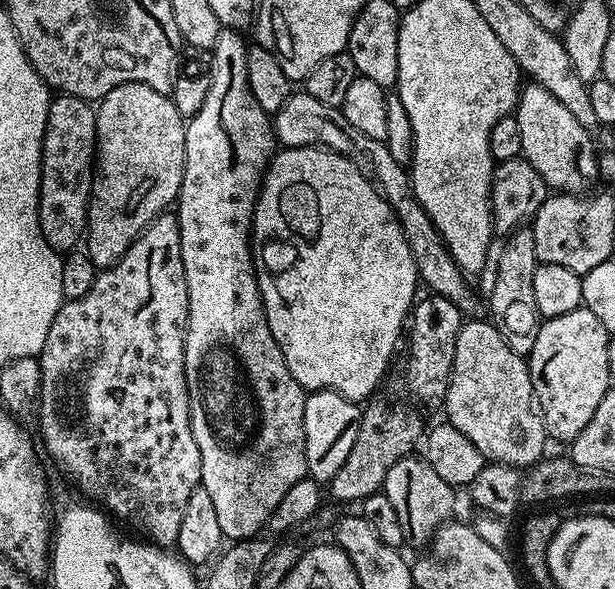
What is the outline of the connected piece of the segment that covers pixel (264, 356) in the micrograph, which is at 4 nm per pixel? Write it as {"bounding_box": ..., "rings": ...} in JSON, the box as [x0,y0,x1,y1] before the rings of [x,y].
{"bounding_box":[176,28,307,541],"rings":[[[223,28],[216,38],[209,57],[210,85],[208,94],[204,98],[200,110],[186,120],[186,137],[184,138],[184,178],[178,191],[176,201],[176,215],[180,230],[180,258],[184,262],[184,278],[188,286],[188,322],[186,323],[186,341],[184,342],[184,374],[188,386],[188,402],[190,403],[190,425],[192,438],[196,438],[196,446],[200,450],[200,466],[202,467],[202,483],[200,487],[208,490],[212,503],[216,506],[216,514],[220,521],[220,530],[227,541],[249,540],[257,537],[261,528],[265,529],[270,522],[272,510],[280,503],[280,498],[288,494],[296,482],[307,479],[306,455],[304,454],[304,402],[307,393],[292,378],[288,366],[284,362],[284,354],[272,338],[272,330],[268,326],[266,311],[262,305],[262,295],[258,289],[258,275],[254,273],[254,254],[252,251],[252,221],[254,207],[258,201],[258,192],[262,189],[262,177],[266,175],[266,167],[274,159],[276,141],[274,126],[271,117],[262,109],[260,102],[252,98],[252,90],[248,86],[248,72],[246,70],[246,49],[248,40],[245,40],[241,31],[232,28]]]}

